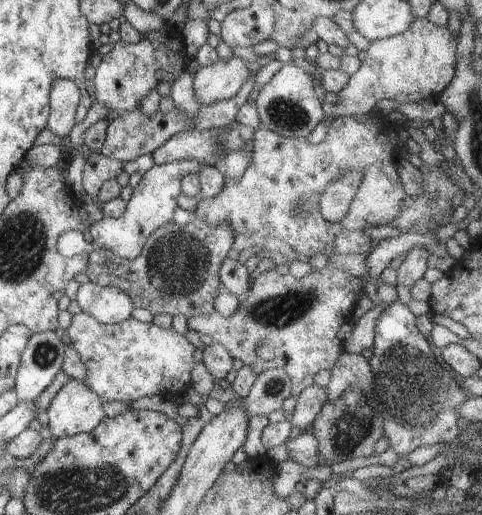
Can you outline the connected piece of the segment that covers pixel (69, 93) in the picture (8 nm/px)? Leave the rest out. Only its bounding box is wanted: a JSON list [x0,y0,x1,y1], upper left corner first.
[45,78,81,138]

